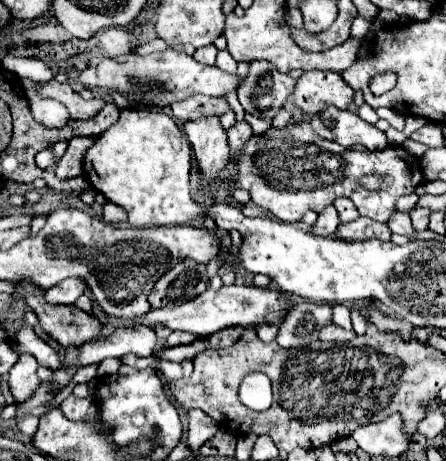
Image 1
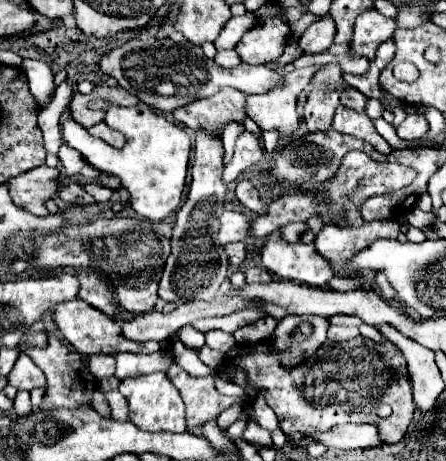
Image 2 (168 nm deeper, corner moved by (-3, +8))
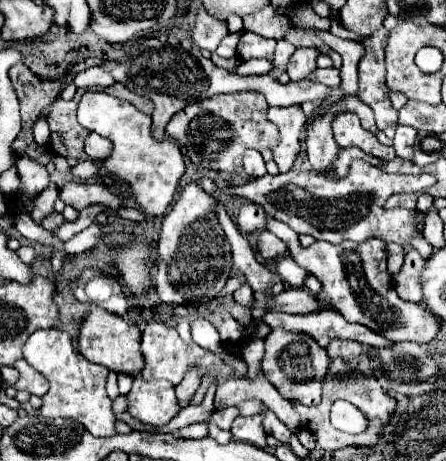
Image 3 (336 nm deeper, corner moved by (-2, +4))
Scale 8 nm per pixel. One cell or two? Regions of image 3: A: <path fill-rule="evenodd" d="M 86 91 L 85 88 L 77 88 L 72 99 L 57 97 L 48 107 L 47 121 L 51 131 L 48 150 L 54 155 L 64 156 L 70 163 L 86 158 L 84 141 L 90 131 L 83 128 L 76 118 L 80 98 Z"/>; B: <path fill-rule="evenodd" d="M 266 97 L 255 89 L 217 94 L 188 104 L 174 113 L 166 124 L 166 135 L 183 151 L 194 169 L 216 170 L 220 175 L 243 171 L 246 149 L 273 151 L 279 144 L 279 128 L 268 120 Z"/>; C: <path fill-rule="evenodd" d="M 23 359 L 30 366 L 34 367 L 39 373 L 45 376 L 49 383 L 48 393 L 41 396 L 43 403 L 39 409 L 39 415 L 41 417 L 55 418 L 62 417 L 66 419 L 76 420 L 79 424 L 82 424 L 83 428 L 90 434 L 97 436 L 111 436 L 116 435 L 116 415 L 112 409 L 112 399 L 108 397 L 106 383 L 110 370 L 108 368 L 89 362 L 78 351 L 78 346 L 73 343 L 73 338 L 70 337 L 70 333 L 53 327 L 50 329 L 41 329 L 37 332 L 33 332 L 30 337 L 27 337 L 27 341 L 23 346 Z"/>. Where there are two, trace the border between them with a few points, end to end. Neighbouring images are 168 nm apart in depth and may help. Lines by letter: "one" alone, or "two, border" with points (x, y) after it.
A: one
B: one
C: one

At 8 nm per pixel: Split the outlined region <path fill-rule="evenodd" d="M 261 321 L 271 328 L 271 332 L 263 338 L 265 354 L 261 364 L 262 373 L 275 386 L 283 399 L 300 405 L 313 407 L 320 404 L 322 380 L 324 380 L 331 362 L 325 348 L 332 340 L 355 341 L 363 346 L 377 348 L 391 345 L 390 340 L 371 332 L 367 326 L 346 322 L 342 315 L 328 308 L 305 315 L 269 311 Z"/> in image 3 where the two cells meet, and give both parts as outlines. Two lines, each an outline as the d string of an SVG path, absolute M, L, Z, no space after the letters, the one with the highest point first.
M328 308L305 315L269 311L261 321L271 329L283 328L288 332L306 335L321 348L326 348L334 339L355 341L363 346L377 348L391 345L390 340L371 332L367 326L346 322L342 315Z
M283 328L271 329L263 338L265 340L265 354L261 370L279 395L290 403L316 406L322 397L322 383L328 372L331 359L325 348L319 347L313 339L306 335L288 332Z

